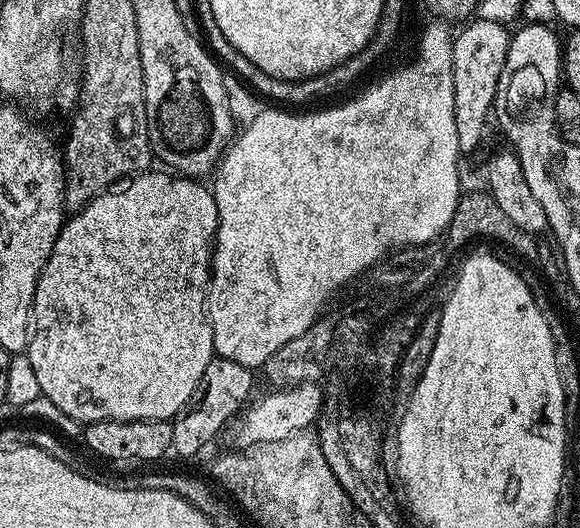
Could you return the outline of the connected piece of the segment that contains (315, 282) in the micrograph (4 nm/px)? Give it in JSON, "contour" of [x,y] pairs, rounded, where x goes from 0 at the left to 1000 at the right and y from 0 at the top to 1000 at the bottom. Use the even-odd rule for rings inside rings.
{"contour":[[[745,40],[724,66],[724,83],[717,89],[717,106],[698,127],[683,127],[671,142],[641,157],[622,180],[609,188],[595,186],[588,203],[572,203],[567,210],[538,210],[533,218],[509,218],[503,206],[455,210],[428,233],[421,250],[409,254],[395,269],[371,326],[372,348],[362,360],[376,388],[376,426],[372,451],[362,468],[362,519],[355,545],[355,587],[359,614],[366,625],[369,667],[378,678],[410,684],[436,699],[453,697],[455,688],[493,646],[521,638],[553,598],[545,585],[552,566],[560,566],[567,544],[598,528],[609,513],[617,513],[629,498],[657,496],[678,472],[702,468],[721,460],[743,460],[757,455],[771,439],[783,411],[797,356],[793,356],[793,301],[788,239],[783,225],[783,155],[778,144],[778,104],[781,61],[772,61],[764,42]]]}

